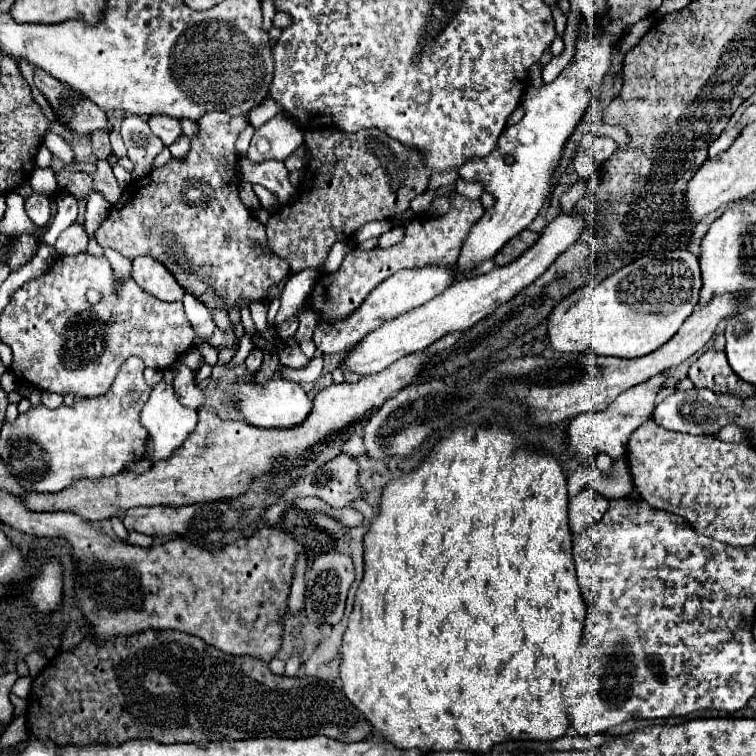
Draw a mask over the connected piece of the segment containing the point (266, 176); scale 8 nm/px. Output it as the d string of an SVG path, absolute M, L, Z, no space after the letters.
M241 157L239 173L241 173L243 181L259 183L265 189L269 189L273 195L277 195L281 205L287 205L289 199L295 195L295 187L289 181L289 171L283 161L267 159L261 163L251 163L251 159Z

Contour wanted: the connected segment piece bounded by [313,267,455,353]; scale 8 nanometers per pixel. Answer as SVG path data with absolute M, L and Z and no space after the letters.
M423 267L423 269L397 271L395 275L387 277L383 283L379 283L367 295L367 299L355 311L351 311L351 315L347 315L347 319L343 319L341 323L317 323L313 341L315 341L317 349L323 353L343 353L347 347L355 345L363 335L367 335L369 331L379 327L381 323L393 319L395 315L403 315L405 311L411 311L411 309L431 301L433 297L441 295L449 285L453 285L453 279L455 279L453 267Z

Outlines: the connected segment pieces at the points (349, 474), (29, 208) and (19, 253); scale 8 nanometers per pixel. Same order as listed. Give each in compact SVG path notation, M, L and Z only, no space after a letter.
M339 453L337 457L333 457L331 461L327 461L323 467L319 467L317 471L313 471L311 475L307 475L305 479L301 479L297 485L287 487L285 493L281 495L279 503L271 505L271 507L263 513L263 520L269 524L277 523L281 518L281 513L289 507L289 501L291 501L293 497L297 497L297 495L301 495L301 497L319 497L319 499L323 499L327 505L331 505L331 507L335 507L335 509L343 509L345 505L349 505L349 503L353 503L353 501L357 501L357 499L363 499L361 487L359 487L359 483L357 483L359 471L361 471L361 467L357 465L357 461L355 461L353 455Z
M33 193L27 201L25 201L25 211L29 215L29 219L37 225L37 227L45 227L51 219L51 207L49 207L49 199L43 195Z
M21 235L17 241L15 241L15 245L13 245L13 249L11 249L11 253L9 253L9 267L11 269L19 269L21 265L25 265L27 261L31 261L31 255L33 255L33 251L35 251L35 247L37 247L37 239L35 237L31 237L31 235Z

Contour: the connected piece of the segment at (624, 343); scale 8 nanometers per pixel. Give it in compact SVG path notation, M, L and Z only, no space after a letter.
M667 251L665 257L641 257L621 267L601 283L583 287L565 297L549 315L549 341L557 351L591 351L611 357L643 357L665 345L693 313L701 291L699 259L691 251Z

